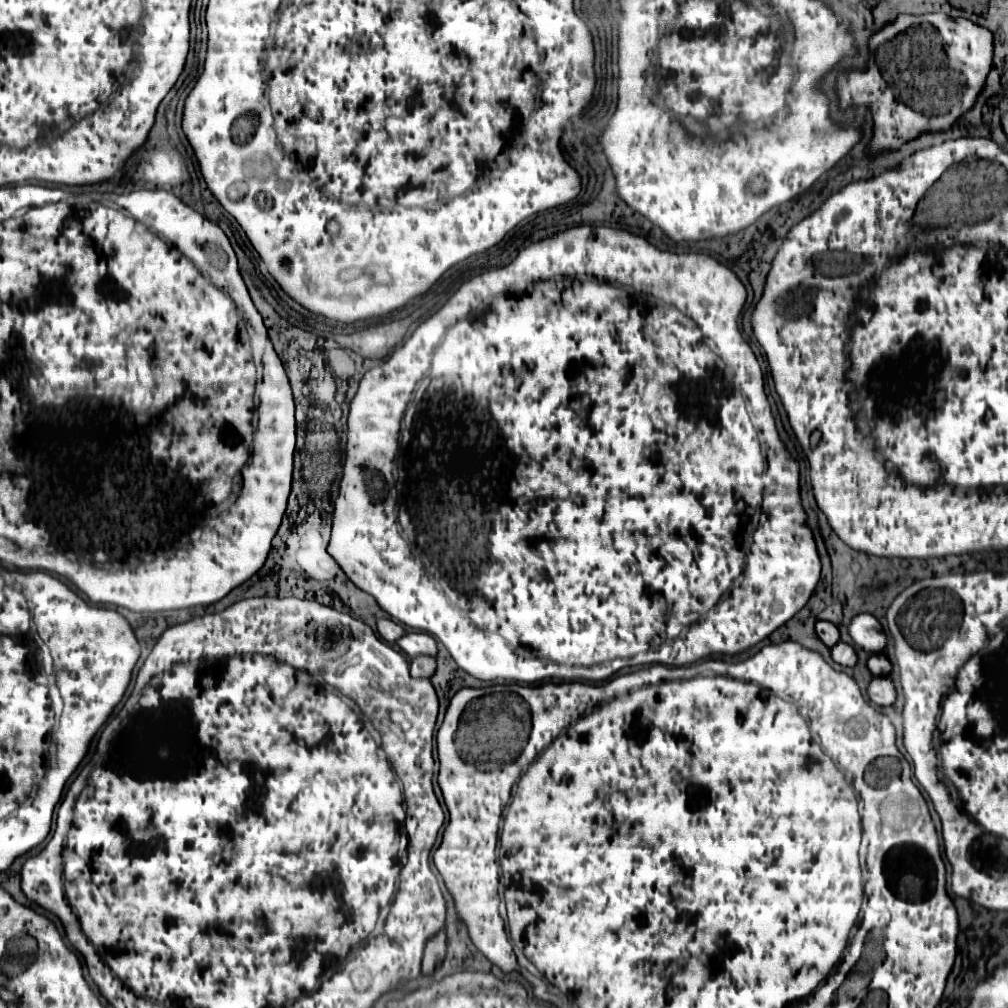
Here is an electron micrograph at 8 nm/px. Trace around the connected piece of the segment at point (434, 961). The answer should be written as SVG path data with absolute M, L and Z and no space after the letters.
M440 931L426 945L424 959L422 959L422 975L432 975L436 967L442 963L444 955L446 955L446 933Z

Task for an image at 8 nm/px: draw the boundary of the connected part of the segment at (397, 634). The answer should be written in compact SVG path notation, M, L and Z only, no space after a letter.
M380 619L380 621L378 621L378 633L382 635L384 641L388 641L388 643L396 643L406 631L404 631L402 625L398 625L398 623L390 621L390 619Z

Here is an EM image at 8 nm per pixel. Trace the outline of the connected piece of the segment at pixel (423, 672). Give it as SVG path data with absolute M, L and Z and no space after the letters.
M416 657L410 663L410 675L414 679L430 679L436 671L436 659L432 657Z

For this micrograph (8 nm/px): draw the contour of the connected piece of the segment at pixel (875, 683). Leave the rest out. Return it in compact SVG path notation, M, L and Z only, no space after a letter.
M874 677L868 687L868 693L870 693L870 699L880 707L892 705L896 701L896 687L888 677Z

